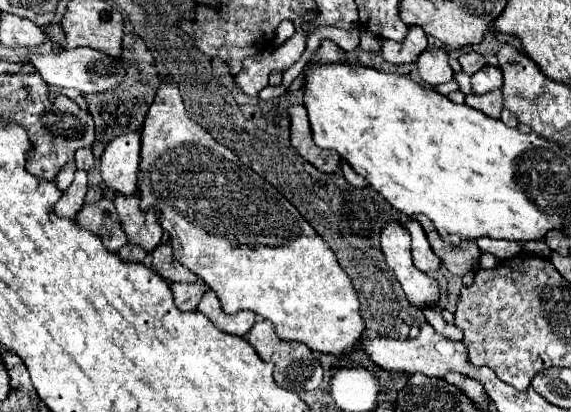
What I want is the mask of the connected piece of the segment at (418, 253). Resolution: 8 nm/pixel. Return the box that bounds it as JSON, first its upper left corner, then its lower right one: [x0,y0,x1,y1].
[405,221,441,273]

